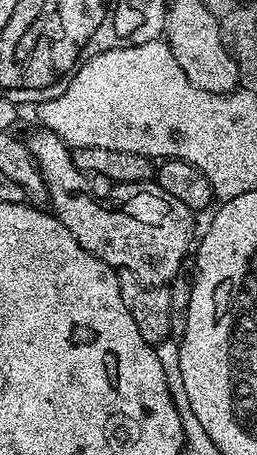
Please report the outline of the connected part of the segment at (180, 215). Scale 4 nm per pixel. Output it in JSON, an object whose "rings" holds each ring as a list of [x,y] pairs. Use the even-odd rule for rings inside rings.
{"rings":[[[36,129],[32,136],[27,136],[26,142],[44,178],[46,199],[47,202],[52,202],[51,214],[55,215],[62,225],[66,225],[70,233],[74,233],[78,245],[82,245],[84,251],[98,257],[103,263],[110,264],[111,267],[120,271],[129,271],[147,287],[163,287],[171,284],[182,261],[189,258],[194,247],[197,216],[193,211],[182,205],[178,197],[170,197],[170,193],[166,193],[166,189],[162,189],[155,181],[117,183],[109,186],[107,188],[109,191],[105,195],[96,196],[96,191],[92,188],[93,180],[74,165],[73,148],[59,139],[55,133]]]}

